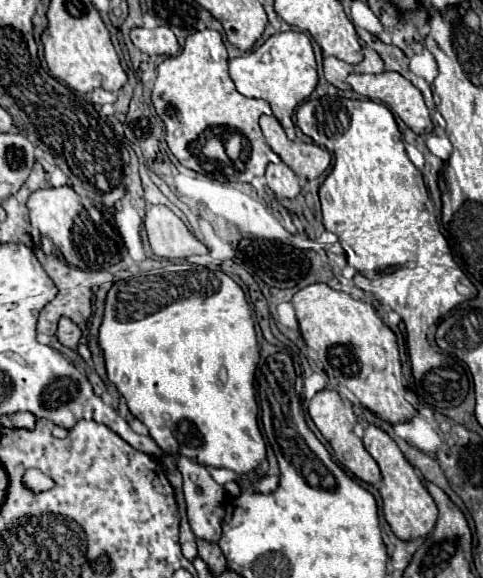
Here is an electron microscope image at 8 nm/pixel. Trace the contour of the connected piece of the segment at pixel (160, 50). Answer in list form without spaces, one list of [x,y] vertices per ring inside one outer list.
[[[135,27],[131,31],[131,41],[147,55],[175,55],[179,51],[179,41],[169,27]]]

